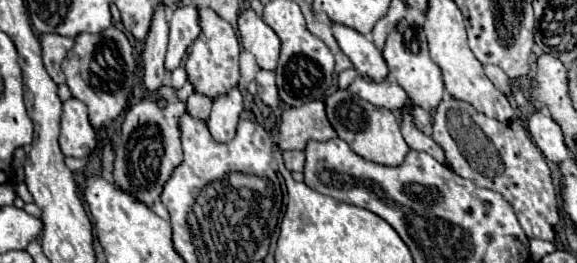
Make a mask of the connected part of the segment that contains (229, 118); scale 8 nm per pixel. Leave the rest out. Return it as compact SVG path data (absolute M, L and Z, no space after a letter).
M233 88L229 94L219 96L213 102L211 118L207 122L211 136L221 144L225 144L225 140L233 140L233 132L237 132L241 112L243 112L243 98L239 88Z

